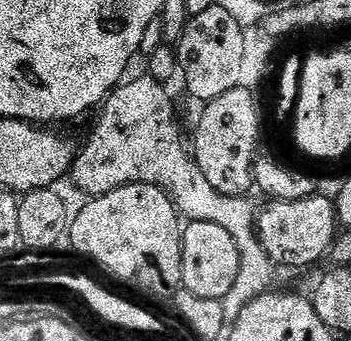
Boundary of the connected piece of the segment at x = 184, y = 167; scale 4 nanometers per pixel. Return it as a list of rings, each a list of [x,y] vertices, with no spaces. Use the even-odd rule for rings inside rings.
[[[133,79],[122,82],[114,91],[109,94],[103,106],[100,108],[101,116],[97,119],[97,124],[93,127],[93,132],[89,135],[89,140],[85,143],[85,148],[76,152],[71,168],[71,180],[85,197],[96,197],[106,195],[120,187],[126,187],[132,183],[154,183],[168,193],[173,200],[177,214],[182,220],[189,223],[210,223],[220,225],[222,229],[227,229],[231,237],[235,237],[235,245],[239,249],[239,277],[235,277],[235,285],[231,285],[231,293],[223,297],[220,301],[223,305],[223,317],[226,324],[232,325],[239,321],[239,313],[255,301],[255,297],[266,294],[273,283],[273,278],[279,274],[278,268],[267,257],[267,249],[259,241],[255,230],[255,206],[252,198],[239,195],[224,195],[219,193],[203,177],[203,169],[191,158],[190,148],[181,140],[181,127],[177,124],[177,111],[173,108],[173,99],[165,92],[165,87],[157,79]]]

